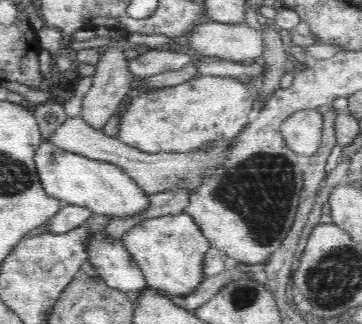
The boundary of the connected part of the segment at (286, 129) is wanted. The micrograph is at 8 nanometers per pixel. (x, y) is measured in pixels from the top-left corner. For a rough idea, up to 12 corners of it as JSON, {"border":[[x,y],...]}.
{"border":[[295,111],[280,127],[297,156],[313,156],[322,144],[324,116]]}

